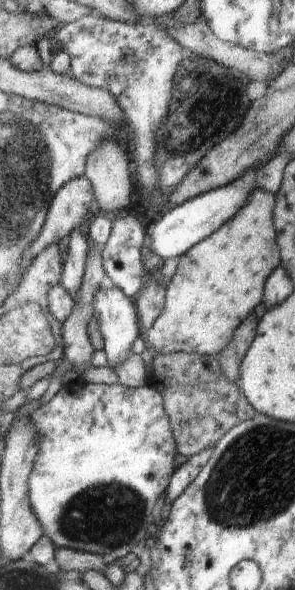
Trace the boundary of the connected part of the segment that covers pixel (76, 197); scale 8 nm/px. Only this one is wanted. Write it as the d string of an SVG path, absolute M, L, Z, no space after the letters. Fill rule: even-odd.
M83 175L77 177L77 179L71 179L71 181L65 183L65 185L55 193L55 197L53 197L53 201L50 203L50 207L46 213L43 229L39 231L39 235L33 239L33 243L23 251L23 255L21 255L21 259L19 259L19 279L17 279L17 285L21 283L25 271L31 267L31 263L37 259L39 253L43 253L49 245L58 245L64 237L67 237L77 225L80 225L84 221L87 212L94 210L95 193L92 192L93 187L91 187L91 183L89 183Z

